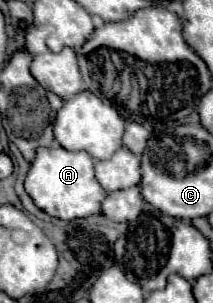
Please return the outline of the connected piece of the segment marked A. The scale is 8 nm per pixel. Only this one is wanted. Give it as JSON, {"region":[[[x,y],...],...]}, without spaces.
{"region":[[[61,146],[39,150],[25,178],[25,190],[37,208],[59,220],[87,218],[101,212],[101,202],[107,196],[93,174],[93,158],[87,152],[69,152]]]}

